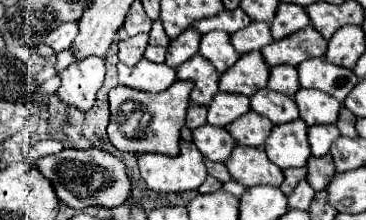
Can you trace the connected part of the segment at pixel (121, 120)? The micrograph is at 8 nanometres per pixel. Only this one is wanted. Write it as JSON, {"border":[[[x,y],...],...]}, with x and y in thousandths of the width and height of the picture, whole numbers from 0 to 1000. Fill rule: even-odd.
{"border":[[[478,368],[445,423],[391,423],[369,405],[347,405],[336,386],[298,414],[303,477],[303,550],[292,577],[298,641],[325,686],[352,686],[369,705],[385,695],[440,695],[440,705],[489,705],[489,595],[505,568],[505,514],[522,468],[516,423],[527,377]]]}

